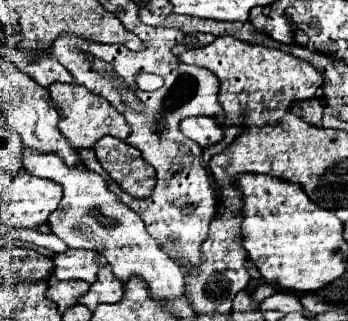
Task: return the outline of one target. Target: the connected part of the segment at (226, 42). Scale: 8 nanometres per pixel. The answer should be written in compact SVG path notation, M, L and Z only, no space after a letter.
M217 37L205 47L183 51L179 59L187 65L205 67L219 79L219 105L223 107L221 119L233 121L239 127L277 123L289 111L293 101L315 97L315 91L323 83L319 71L307 61L279 49L243 43L235 37Z

